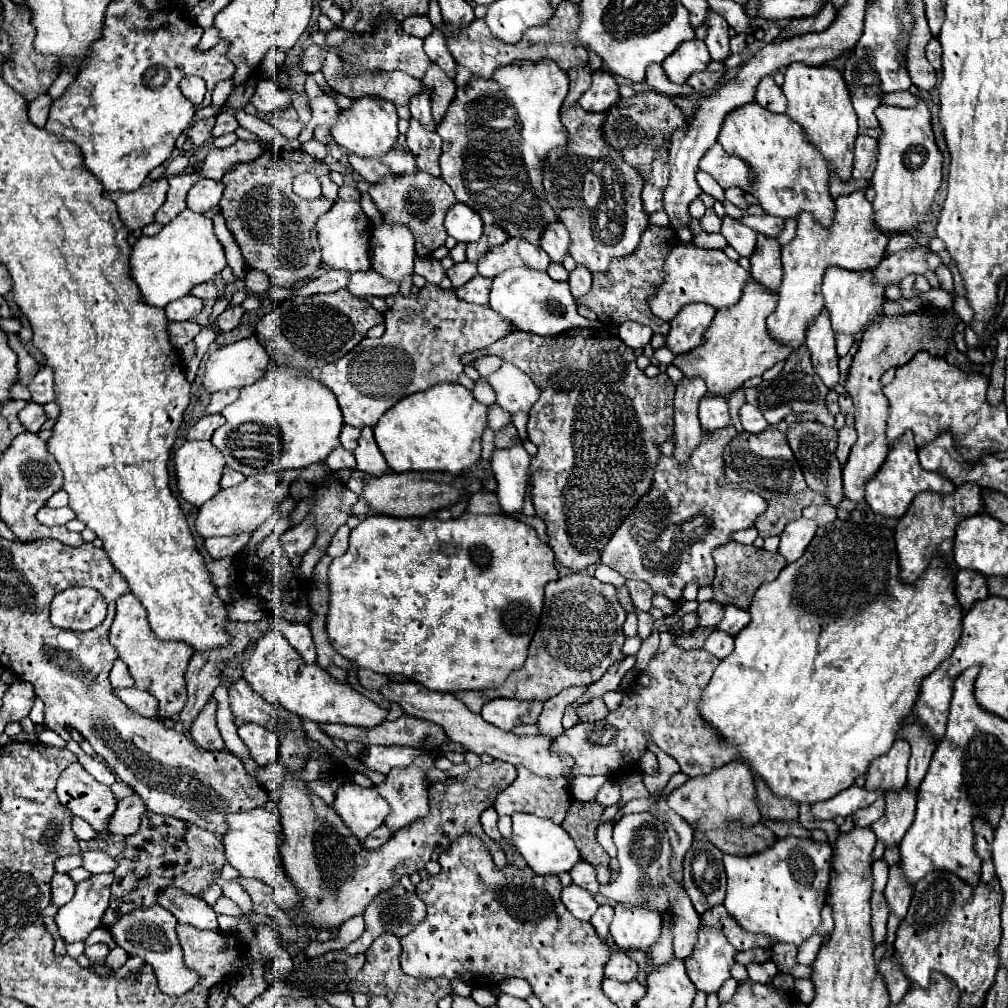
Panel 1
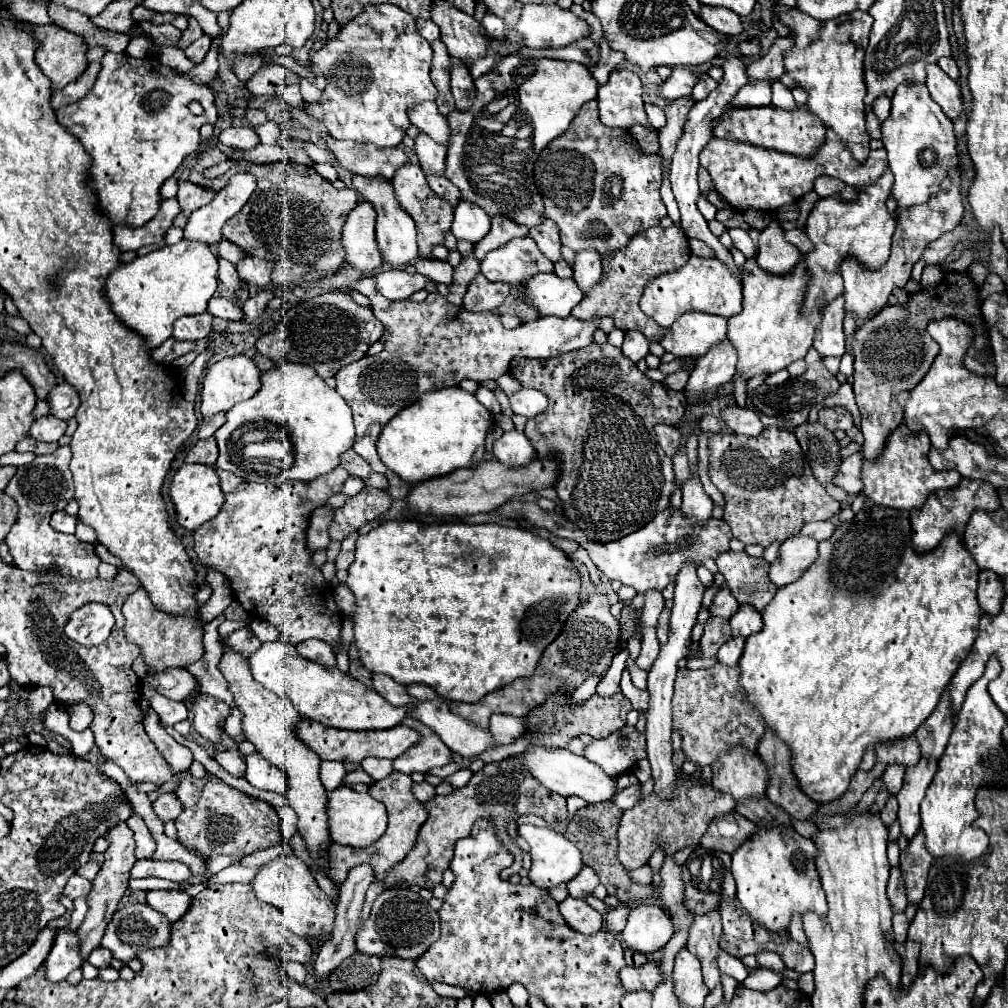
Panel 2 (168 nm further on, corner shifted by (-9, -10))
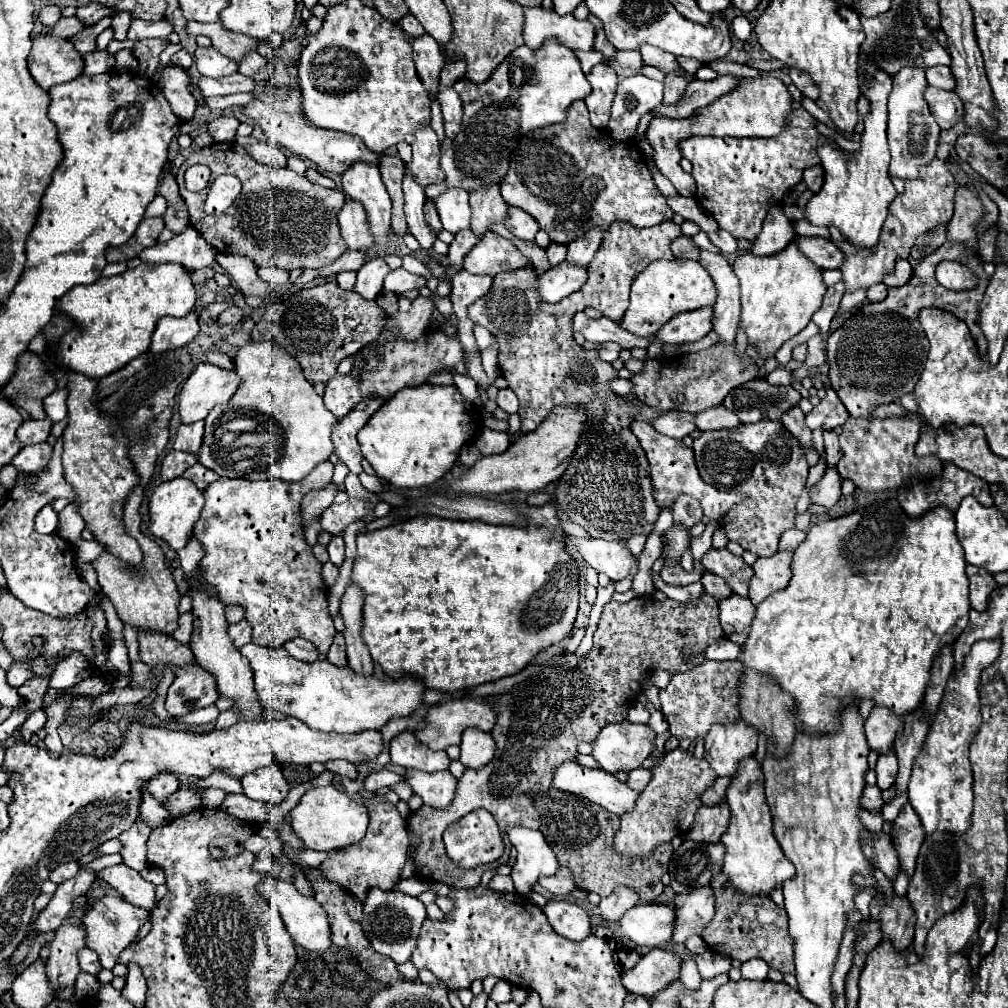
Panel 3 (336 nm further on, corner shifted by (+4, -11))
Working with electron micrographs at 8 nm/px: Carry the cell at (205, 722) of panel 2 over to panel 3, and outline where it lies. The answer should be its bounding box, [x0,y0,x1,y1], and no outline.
[165,663,219,717]

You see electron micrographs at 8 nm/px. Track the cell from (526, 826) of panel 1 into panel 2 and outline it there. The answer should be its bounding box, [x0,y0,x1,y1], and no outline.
[520,824,582,888]

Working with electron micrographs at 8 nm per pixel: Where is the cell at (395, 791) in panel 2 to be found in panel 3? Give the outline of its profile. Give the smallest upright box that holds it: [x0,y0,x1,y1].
[317,795,409,901]

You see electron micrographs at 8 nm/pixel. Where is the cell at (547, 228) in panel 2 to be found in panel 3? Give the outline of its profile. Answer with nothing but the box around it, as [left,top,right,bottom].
[505,209,539,243]

